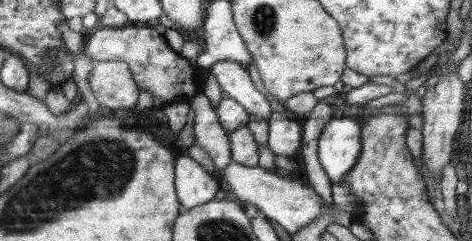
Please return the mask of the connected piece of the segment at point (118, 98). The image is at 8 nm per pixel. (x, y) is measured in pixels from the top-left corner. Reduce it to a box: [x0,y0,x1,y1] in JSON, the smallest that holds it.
[89,59,141,110]

